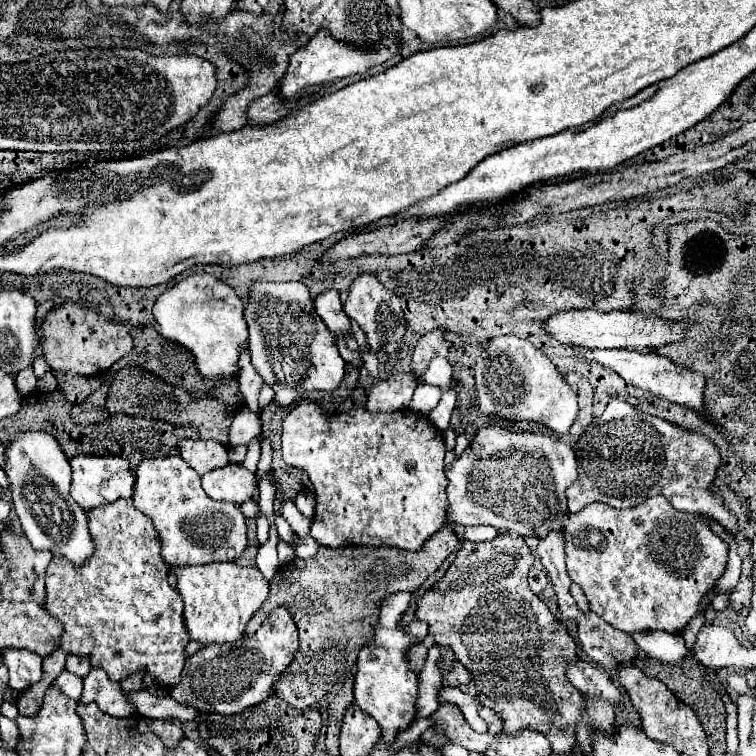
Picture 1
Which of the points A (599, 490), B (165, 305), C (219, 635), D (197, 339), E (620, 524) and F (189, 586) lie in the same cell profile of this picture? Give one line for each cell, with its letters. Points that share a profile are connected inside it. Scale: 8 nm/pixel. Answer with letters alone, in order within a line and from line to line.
A
B D
C F
E

